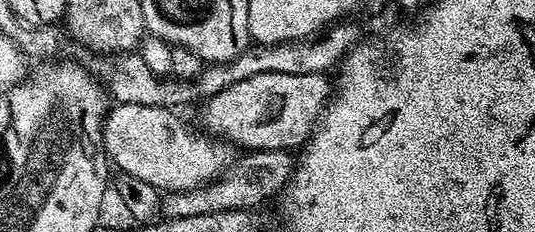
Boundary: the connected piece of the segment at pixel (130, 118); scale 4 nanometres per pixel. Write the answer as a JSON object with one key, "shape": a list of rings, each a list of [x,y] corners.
{"shape":[[[118,103],[108,111],[101,139],[125,173],[160,191],[200,189],[210,185],[232,167],[235,160],[232,145],[218,137],[195,132],[174,114],[172,109],[161,106]]]}

